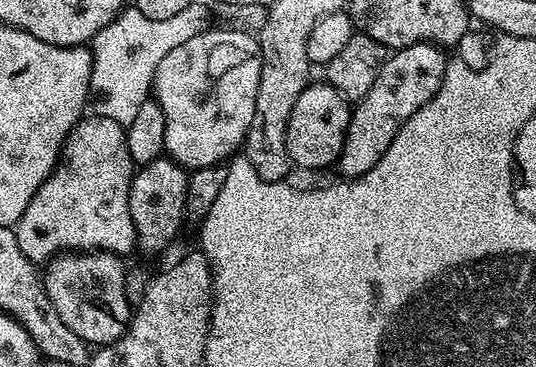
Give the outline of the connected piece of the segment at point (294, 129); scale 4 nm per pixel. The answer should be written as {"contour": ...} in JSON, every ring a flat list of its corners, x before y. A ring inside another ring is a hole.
{"contour":[[328,83,309,84,299,95,295,107,291,111,291,119,287,119,287,151,290,162,301,169,325,169,336,166,337,158,341,156,341,148,349,126,350,102,344,95,335,91]]}

